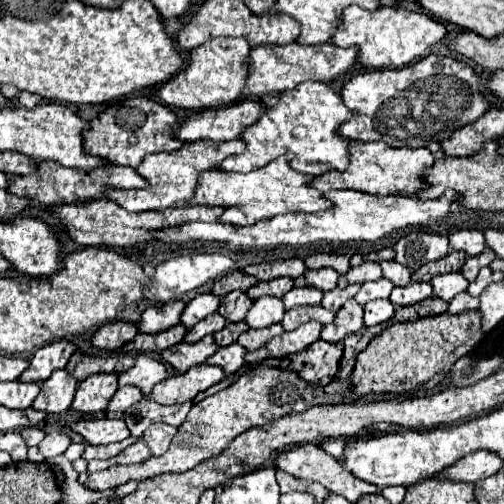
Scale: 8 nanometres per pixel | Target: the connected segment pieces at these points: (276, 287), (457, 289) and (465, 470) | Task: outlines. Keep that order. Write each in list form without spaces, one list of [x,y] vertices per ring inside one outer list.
[[[273,279],[273,281],[265,281],[265,283],[257,283],[253,285],[247,295],[255,301],[263,295],[273,295],[273,297],[283,297],[285,293],[289,293],[293,289],[293,279]]]
[[[447,273],[447,275],[437,275],[433,281],[433,293],[445,301],[451,301],[455,295],[465,293],[469,287],[469,281],[461,273]]]
[[[469,453],[469,457],[463,457],[457,461],[457,465],[451,465],[449,469],[441,471],[439,479],[449,481],[463,481],[463,483],[477,483],[493,473],[497,473],[503,467],[503,461],[495,453]]]

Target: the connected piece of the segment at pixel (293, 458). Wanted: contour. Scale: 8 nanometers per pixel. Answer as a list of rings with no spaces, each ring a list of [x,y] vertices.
[[[305,443],[305,445],[299,445],[283,455],[277,457],[275,461],[277,469],[283,469],[287,471],[289,475],[297,477],[297,479],[307,479],[307,481],[317,481],[321,483],[323,487],[327,487],[331,493],[337,493],[337,495],[343,495],[345,499],[349,499],[351,503],[353,501],[359,501],[363,495],[369,495],[369,493],[379,493],[381,489],[377,485],[371,485],[367,481],[361,481],[357,477],[353,477],[353,473],[345,471],[343,469],[343,463],[337,461],[335,457],[331,457],[329,453],[325,453],[319,445],[313,445],[313,443]]]

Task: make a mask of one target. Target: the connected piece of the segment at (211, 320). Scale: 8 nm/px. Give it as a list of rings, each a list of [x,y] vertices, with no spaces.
[[[213,313],[213,315],[209,315],[209,317],[205,317],[203,321],[199,321],[193,329],[189,329],[183,341],[185,341],[185,343],[195,343],[195,341],[203,339],[205,335],[217,333],[217,331],[223,329],[225,325],[227,325],[227,321],[225,321],[219,313]]]

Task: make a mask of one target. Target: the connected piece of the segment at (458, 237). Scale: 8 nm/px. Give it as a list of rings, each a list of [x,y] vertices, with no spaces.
[[[469,229],[469,231],[455,231],[449,235],[449,247],[453,251],[465,251],[467,257],[477,257],[485,249],[483,231]]]

